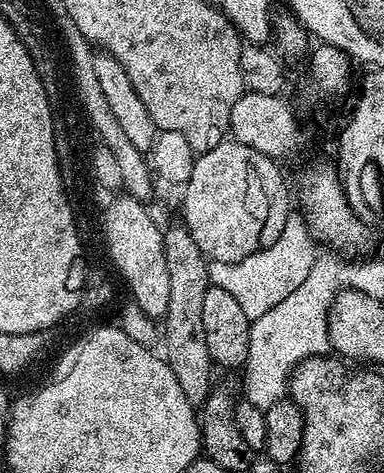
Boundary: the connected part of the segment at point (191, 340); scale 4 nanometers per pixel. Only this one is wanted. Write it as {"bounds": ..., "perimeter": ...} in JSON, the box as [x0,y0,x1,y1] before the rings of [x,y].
{"bounds":[163,223,215,403],"perimeter":[[[177,223],[164,230],[163,255],[167,255],[167,276],[169,276],[169,302],[163,318],[165,324],[165,350],[163,356],[171,367],[171,375],[179,379],[183,395],[194,403],[200,403],[209,396],[209,376],[215,372],[211,351],[207,351],[207,335],[203,335],[203,298],[207,296],[210,281],[209,261],[199,251],[199,243],[191,239],[191,231],[184,223]]]}

